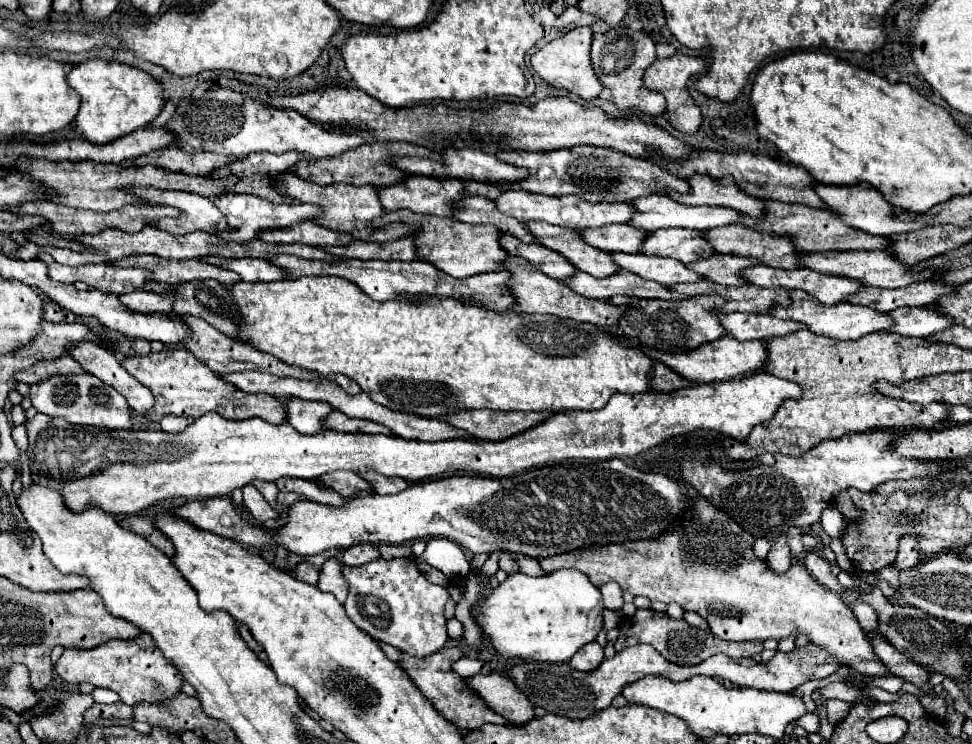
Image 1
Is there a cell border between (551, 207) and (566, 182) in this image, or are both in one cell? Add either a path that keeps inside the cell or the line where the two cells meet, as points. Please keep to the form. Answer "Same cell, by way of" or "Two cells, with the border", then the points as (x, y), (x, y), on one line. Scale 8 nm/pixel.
Two cells, with the border (504, 188), (522, 189), (528, 192), (535, 192), (536, 194), (545, 194), (546, 196), (553, 197), (576, 195), (581, 199), (593, 203), (632, 203)

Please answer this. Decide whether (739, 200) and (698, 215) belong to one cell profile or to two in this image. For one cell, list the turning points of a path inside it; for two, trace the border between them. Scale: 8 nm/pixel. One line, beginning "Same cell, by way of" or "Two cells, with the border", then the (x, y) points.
Two cells, with the border (670, 195), (670, 198), (673, 198), (676, 202), (681, 202), (690, 206), (725, 206), (739, 210), (740, 212), (743, 212), (745, 215)

